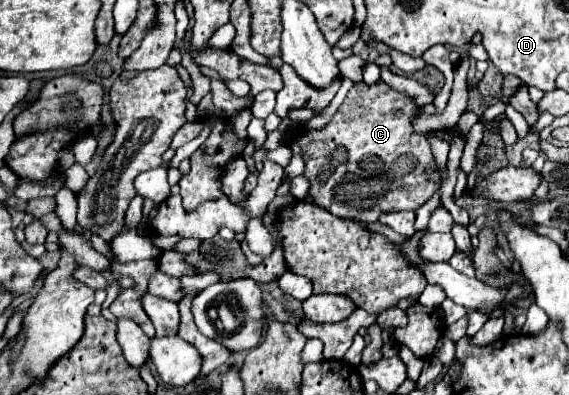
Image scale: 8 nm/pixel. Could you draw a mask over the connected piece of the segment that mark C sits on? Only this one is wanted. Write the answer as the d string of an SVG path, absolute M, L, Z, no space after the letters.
M385 82L353 84L349 96L323 130L301 130L299 144L307 162L305 176L313 182L311 200L339 218L353 218L361 222L377 222L385 212L385 200L387 212L417 210L419 206L423 206L439 190L441 174L427 140L433 130L425 134L417 134L413 130L413 120L417 118L417 114L419 106L411 102L407 94L391 90L391 86L387 86Z

